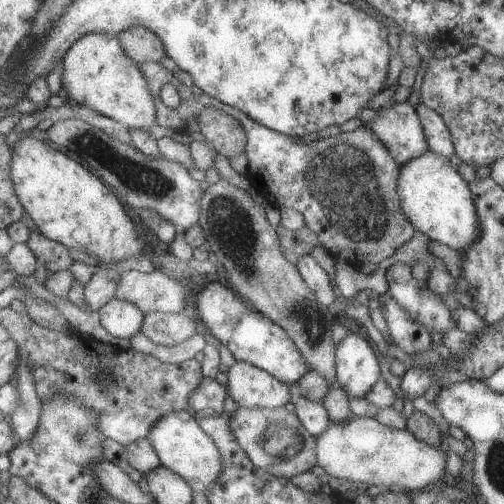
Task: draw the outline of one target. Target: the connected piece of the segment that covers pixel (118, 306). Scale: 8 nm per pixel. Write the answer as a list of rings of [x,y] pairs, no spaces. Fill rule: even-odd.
[[[115,298],[101,308],[100,317],[115,338],[132,339],[142,330],[146,314],[137,305]]]

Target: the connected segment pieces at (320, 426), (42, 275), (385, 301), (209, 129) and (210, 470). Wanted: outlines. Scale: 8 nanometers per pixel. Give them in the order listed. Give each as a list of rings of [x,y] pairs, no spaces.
[[[293,384],[294,410],[313,436],[320,437],[331,426],[332,420],[322,402],[315,402],[301,394],[301,385]]]
[[[39,231],[30,234],[27,244],[38,258],[35,278],[40,284],[44,284],[50,274],[71,268],[74,262],[71,250],[64,244],[47,238]]]
[[[387,290],[379,296],[382,312],[395,344],[407,354],[425,352],[433,346],[433,336],[429,327],[417,322],[413,315]]]
[[[218,108],[203,110],[198,120],[201,133],[217,153],[227,159],[239,156],[248,148],[245,127],[234,117]]]
[[[187,409],[161,417],[153,425],[148,439],[157,450],[162,465],[183,476],[195,492],[206,494],[220,478],[223,468],[222,452],[208,431]]]

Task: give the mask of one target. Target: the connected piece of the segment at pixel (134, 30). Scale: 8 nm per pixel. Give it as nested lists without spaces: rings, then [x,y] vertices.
[[[144,26],[129,27],[117,36],[125,52],[139,65],[146,62],[159,62],[168,54],[159,35]]]

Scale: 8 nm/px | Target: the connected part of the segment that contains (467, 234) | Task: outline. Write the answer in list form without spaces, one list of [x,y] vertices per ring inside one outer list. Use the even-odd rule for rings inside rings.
[[[429,150],[402,164],[398,178],[398,193],[403,210],[413,226],[429,239],[461,252],[467,247],[472,247],[473,241],[483,233],[469,183],[459,174],[457,167],[451,164],[451,160],[442,154]]]

